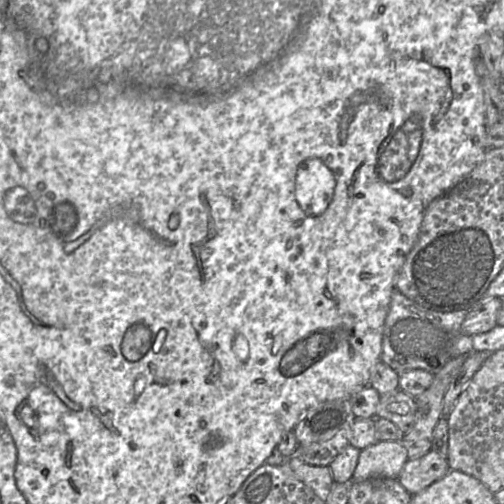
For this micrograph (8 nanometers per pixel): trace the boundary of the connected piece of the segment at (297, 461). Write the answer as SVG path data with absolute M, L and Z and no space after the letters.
M298 455L286 459L286 464L298 479L309 486L323 501L326 501L334 480L328 466L314 466L304 462Z

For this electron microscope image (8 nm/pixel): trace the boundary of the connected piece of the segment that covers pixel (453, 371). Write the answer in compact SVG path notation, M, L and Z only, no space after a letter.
M467 355L451 359L434 375L431 386L415 398L416 417L411 431L404 434L401 443L407 450L408 459L415 459L432 449L434 428L442 416L445 393L460 372Z

